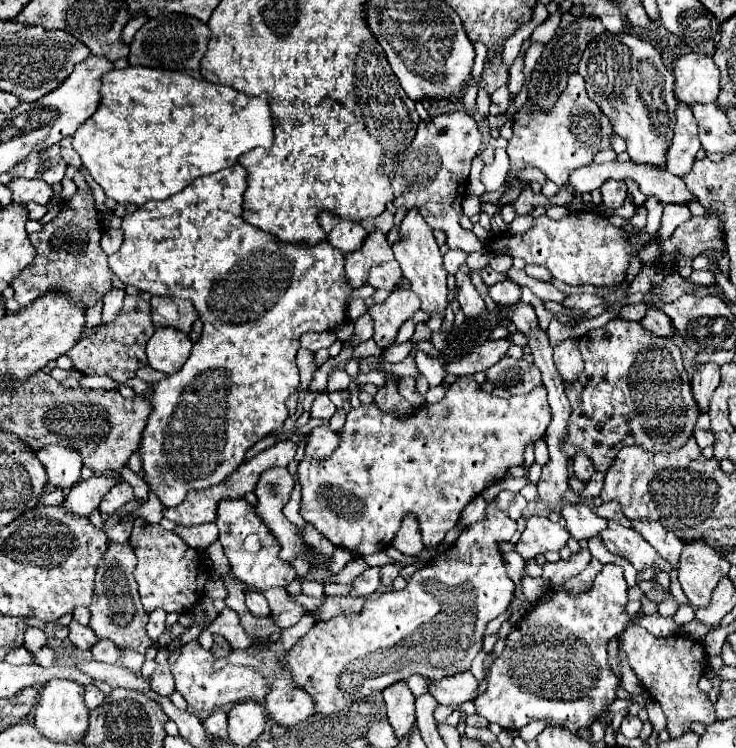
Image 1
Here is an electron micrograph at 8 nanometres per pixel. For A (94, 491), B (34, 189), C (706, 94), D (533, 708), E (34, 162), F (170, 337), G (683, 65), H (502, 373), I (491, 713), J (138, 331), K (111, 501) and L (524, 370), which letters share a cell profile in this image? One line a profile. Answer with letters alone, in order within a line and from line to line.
A
B
C G
D I
E
F
H L
J
K

